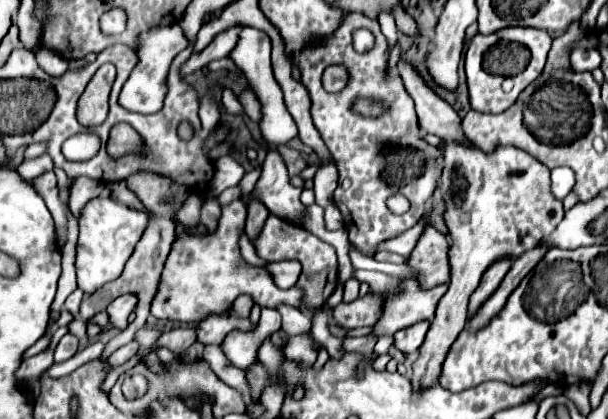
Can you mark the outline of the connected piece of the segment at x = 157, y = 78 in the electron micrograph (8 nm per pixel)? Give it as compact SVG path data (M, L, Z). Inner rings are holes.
M173 23L165 27L151 29L141 35L139 49L135 53L138 56L138 63L131 72L127 83L123 85L123 91L119 95L119 103L135 113L155 113L163 107L163 99L167 95L167 73L169 65L175 59L177 53L181 53L185 47L189 47L189 39L185 37L183 29Z

